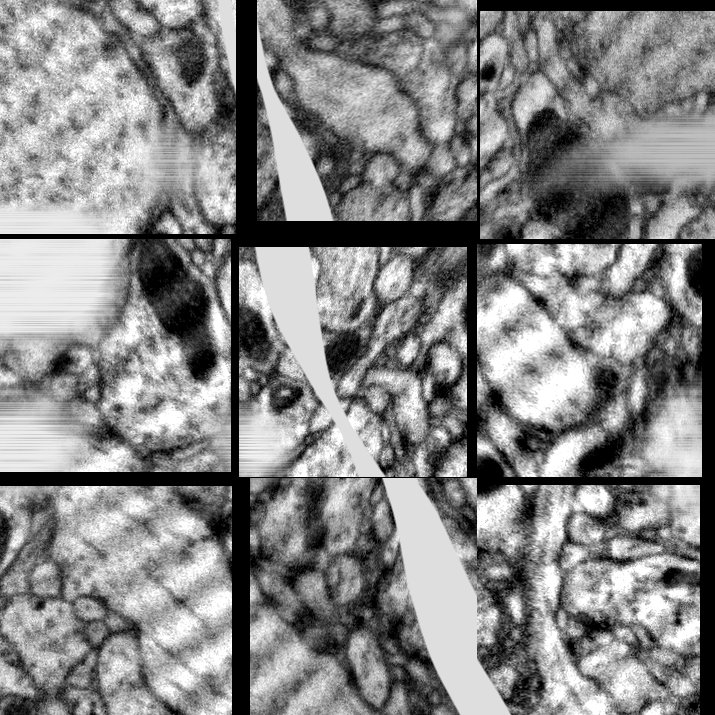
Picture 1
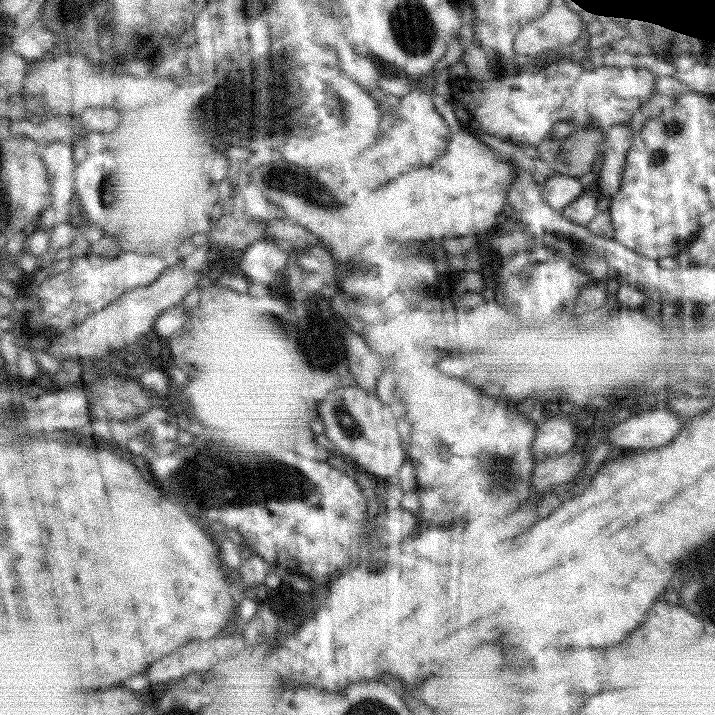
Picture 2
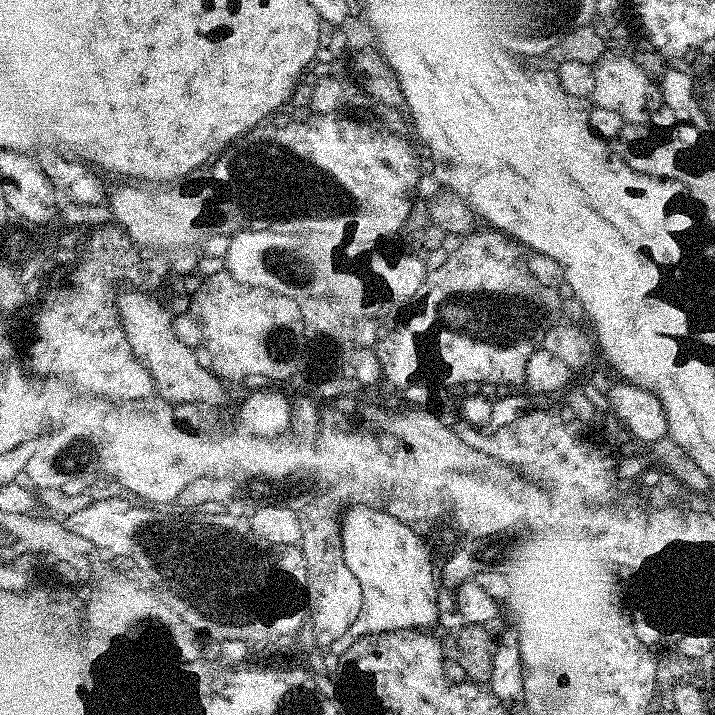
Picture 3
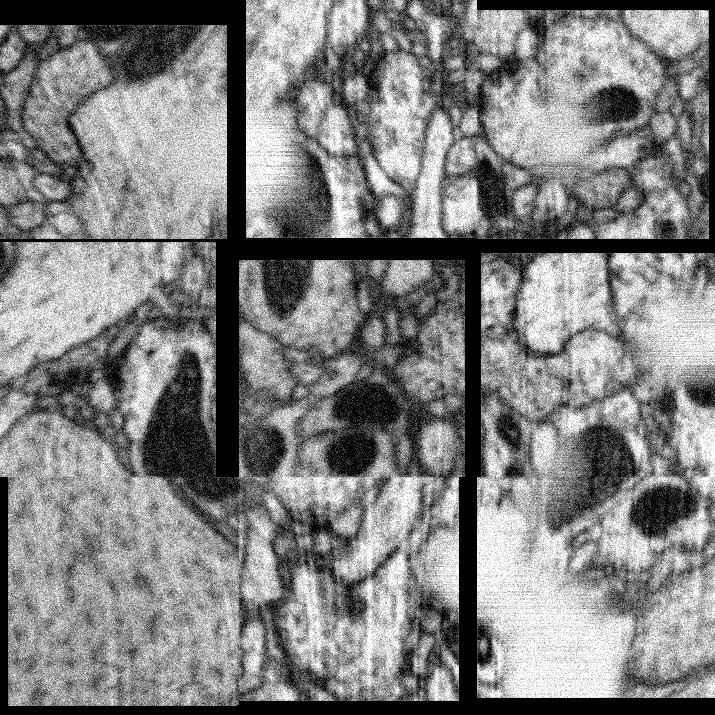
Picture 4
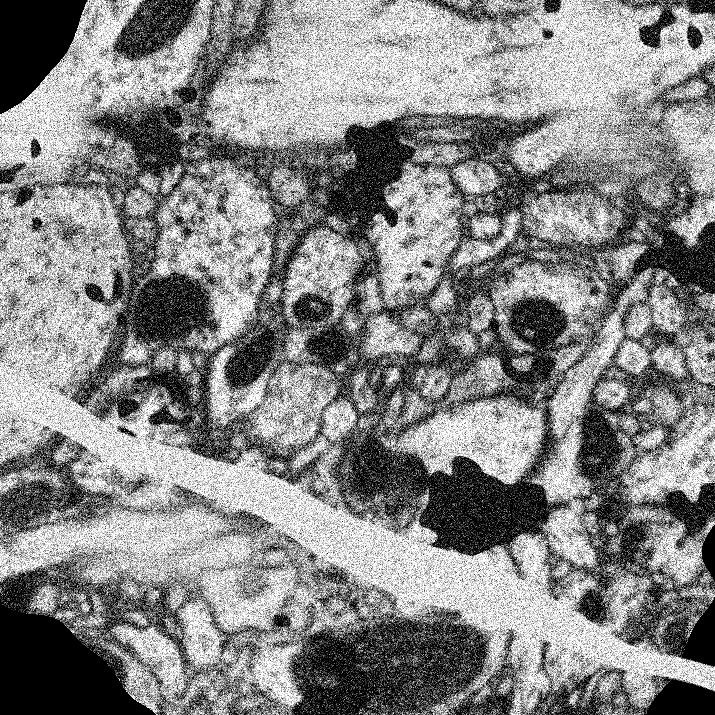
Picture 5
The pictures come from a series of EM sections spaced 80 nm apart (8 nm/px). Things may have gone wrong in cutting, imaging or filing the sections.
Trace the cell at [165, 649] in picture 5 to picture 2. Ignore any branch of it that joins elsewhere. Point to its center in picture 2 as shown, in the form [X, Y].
[66, 206]

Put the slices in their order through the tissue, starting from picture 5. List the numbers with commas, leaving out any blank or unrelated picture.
5, 1, 2, 3, 4

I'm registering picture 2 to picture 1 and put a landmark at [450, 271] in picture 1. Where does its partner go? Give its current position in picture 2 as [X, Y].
[296, 221]

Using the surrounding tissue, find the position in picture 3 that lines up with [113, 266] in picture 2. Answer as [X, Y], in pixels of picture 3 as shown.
[102, 383]

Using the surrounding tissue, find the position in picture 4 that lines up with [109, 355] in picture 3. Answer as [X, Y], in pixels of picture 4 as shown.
[378, 603]

